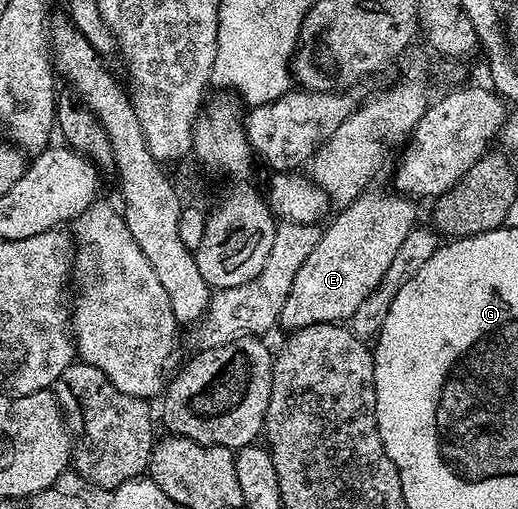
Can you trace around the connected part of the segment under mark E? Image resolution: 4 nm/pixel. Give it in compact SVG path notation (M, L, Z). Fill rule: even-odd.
M367 191L355 201L345 206L330 221L330 226L322 229L322 238L312 247L312 255L304 259L304 267L296 271L296 279L292 279L292 291L288 299L284 299L284 311L280 311L278 325L286 331L304 329L313 325L346 323L351 320L353 312L359 307L377 284L380 283L395 258L400 243L408 239L408 235L419 224L418 209L413 200L401 195L381 197L375 191Z

